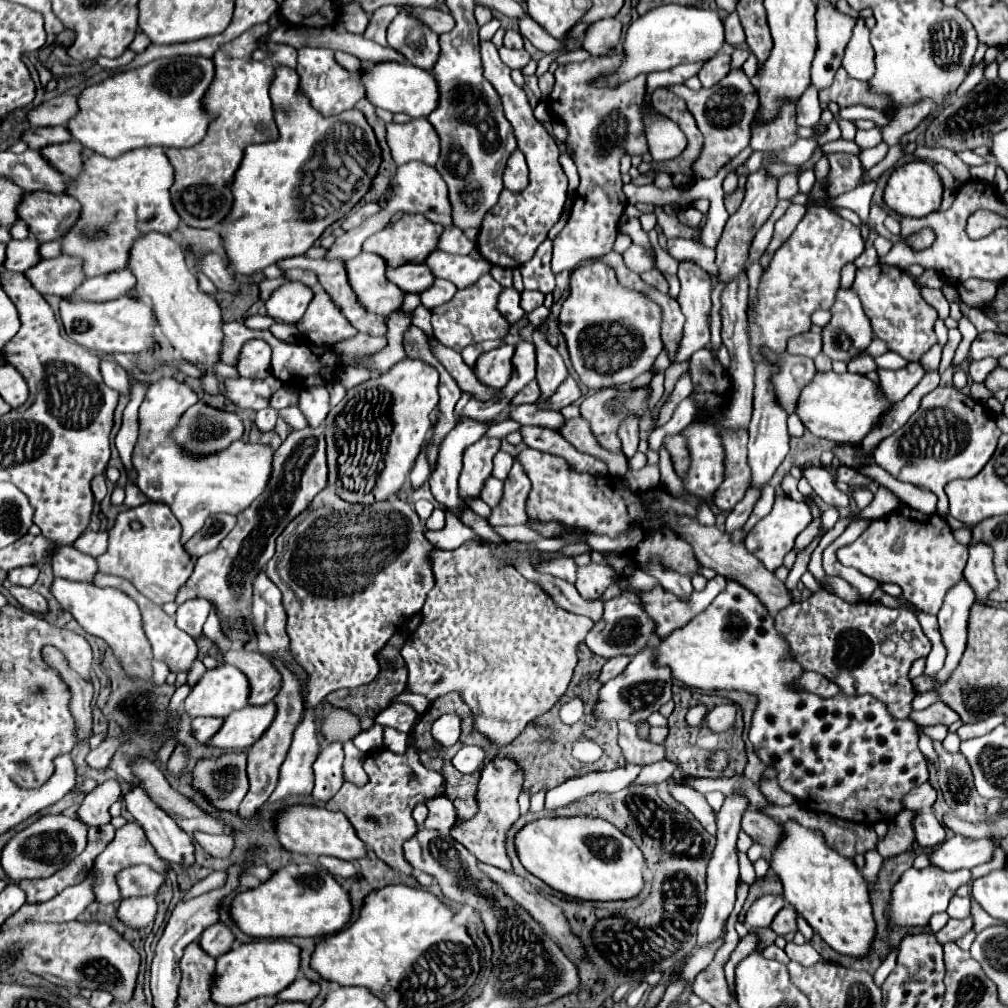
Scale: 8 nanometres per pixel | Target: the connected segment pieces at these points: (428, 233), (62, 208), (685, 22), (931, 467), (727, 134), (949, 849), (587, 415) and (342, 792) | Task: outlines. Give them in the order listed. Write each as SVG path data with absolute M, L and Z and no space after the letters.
M403 215L399 221L389 223L383 231L371 235L363 243L363 251L383 257L389 267L399 267L405 263L423 263L427 255L435 249L441 231L443 231L441 225L427 221L423 215Z
M25 193L19 203L17 217L27 223L29 233L37 241L55 241L79 217L79 203L65 193Z
M663 5L647 11L645 15L637 17L625 35L623 43L623 61L619 69L615 69L607 77L597 77L591 81L597 89L609 87L615 89L623 81L631 81L637 75L649 75L653 71L667 71L681 63L693 63L711 59L723 45L725 31L717 11L699 9L699 7L683 7L683 5Z
M939 385L921 399L919 411L893 435L875 447L875 463L905 483L921 485L939 497L937 509L947 515L943 487L953 479L975 477L991 459L1001 429L985 405L963 395L955 387Z
M731 69L729 75L721 79L717 85L713 85L711 89L691 91L685 85L675 85L669 89L687 103L689 111L693 113L697 121L697 127L701 129L705 137L703 153L693 163L693 171L701 179L713 177L729 159L733 159L737 153L741 153L749 145L751 123L755 121L757 107L759 107L759 97L755 97L755 87L751 85L743 69Z
M955 835L941 843L931 853L931 863L955 871L965 867L977 867L983 863L989 863L995 855L995 841L993 839L971 839L963 835Z
M647 387L623 393L601 389L595 395L583 399L581 417L589 421L591 431L595 437L599 437L599 445L603 445L603 449L611 449L611 453L623 453L621 441L617 437L617 425L629 413L643 415L647 411L645 399L649 399Z
M411 743L403 757L391 753L385 747L377 749L375 753L369 753L363 763L363 769L369 775L367 785L357 787L347 781L327 801L325 807L329 811L341 811L351 821L357 837L365 843L365 847L373 849L373 853L391 869L397 869L403 875L413 875L413 867L403 857L403 841L409 841L419 831L419 825L411 817L411 811L427 797L443 793L443 777L425 769L419 763L419 755Z

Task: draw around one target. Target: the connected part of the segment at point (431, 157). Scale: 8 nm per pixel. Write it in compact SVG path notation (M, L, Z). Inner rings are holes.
M413 119L409 123L387 125L387 145L397 165L409 161L423 161L435 165L439 157L439 137L427 119Z

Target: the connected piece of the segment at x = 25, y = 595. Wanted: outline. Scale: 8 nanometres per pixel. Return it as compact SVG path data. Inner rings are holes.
M13 585L9 589L9 593L29 611L37 611L37 613L43 613L47 611L47 601L45 597L41 597L39 593L35 593L33 589L27 589L27 587L21 587L21 585Z

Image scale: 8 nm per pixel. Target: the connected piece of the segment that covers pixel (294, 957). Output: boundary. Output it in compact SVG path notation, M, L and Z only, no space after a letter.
M275 939L275 941L251 941L231 949L229 953L221 955L215 965L215 981L211 983L211 999L217 1005L243 1005L243 1001L251 1001L263 995L275 995L283 991L289 983L295 981L299 975L299 947L291 941Z

